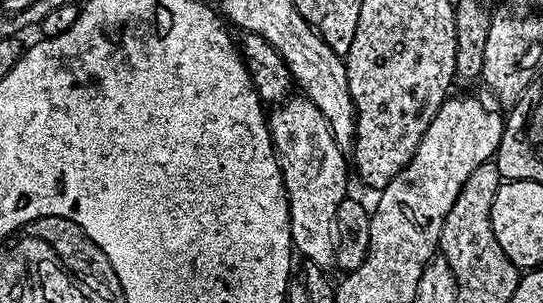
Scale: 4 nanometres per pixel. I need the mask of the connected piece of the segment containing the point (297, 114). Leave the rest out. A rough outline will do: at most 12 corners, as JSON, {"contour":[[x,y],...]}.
{"contour":[[321,109],[270,112],[291,245],[335,267],[349,163]]}

